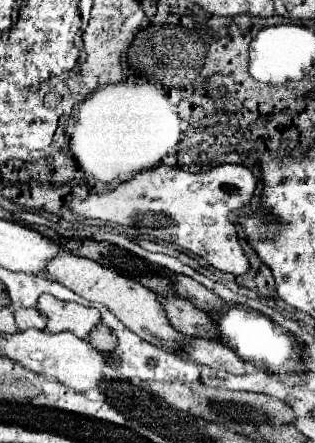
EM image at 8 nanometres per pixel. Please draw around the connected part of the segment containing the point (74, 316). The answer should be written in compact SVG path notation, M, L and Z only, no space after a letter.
M43 294L37 308L47 314L47 330L53 334L69 330L79 338L87 338L91 330L101 322L101 314L97 308L87 308L77 302L63 302L51 294Z

